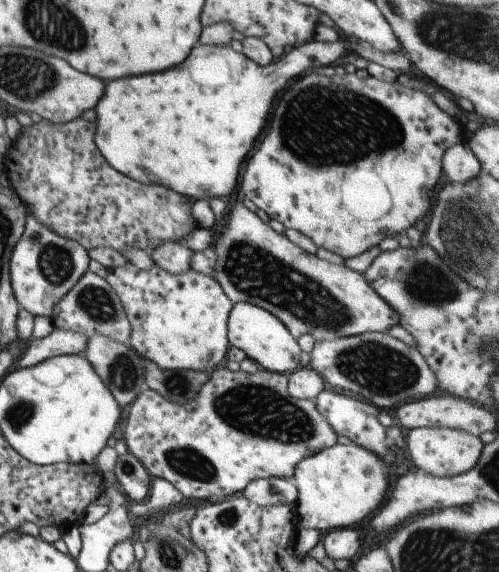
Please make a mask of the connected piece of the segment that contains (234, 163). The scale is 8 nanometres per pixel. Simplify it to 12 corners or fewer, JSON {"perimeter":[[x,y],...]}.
{"perimeter":[[200,45],[105,84],[94,142],[182,198],[235,190],[273,98],[354,52]]}

